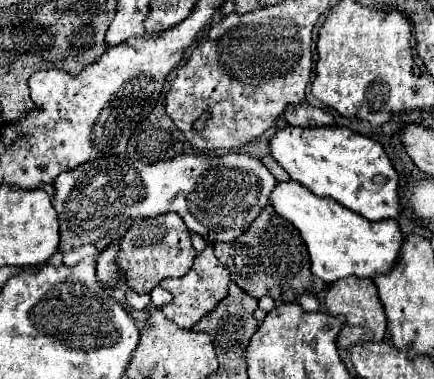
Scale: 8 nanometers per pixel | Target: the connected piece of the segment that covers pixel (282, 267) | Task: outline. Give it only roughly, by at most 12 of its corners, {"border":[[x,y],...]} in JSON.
{"border":[[268,204],[234,242],[214,244],[254,298],[318,294],[306,244]]}

